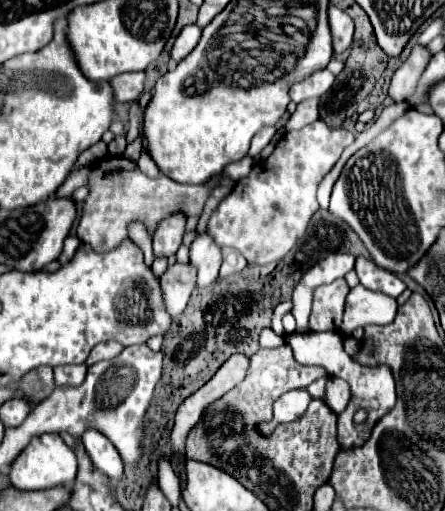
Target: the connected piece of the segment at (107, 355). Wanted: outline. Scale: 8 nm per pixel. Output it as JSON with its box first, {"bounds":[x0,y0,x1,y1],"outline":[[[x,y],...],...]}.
{"bounds":[86,341,124,365],"outline":[[[116,341],[98,343],[98,345],[92,349],[92,353],[88,355],[86,365],[94,365],[94,363],[98,363],[98,361],[102,361],[102,359],[114,359],[116,353],[120,353],[122,349],[124,349],[124,347],[122,347],[120,343],[116,343]]]}

